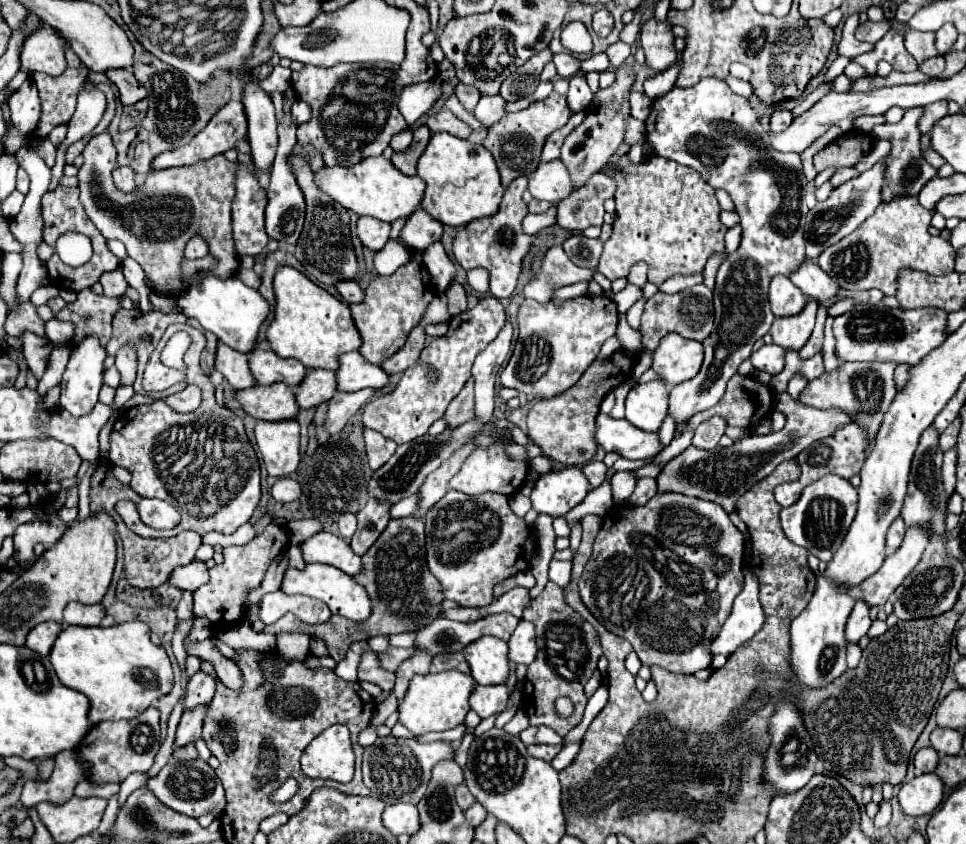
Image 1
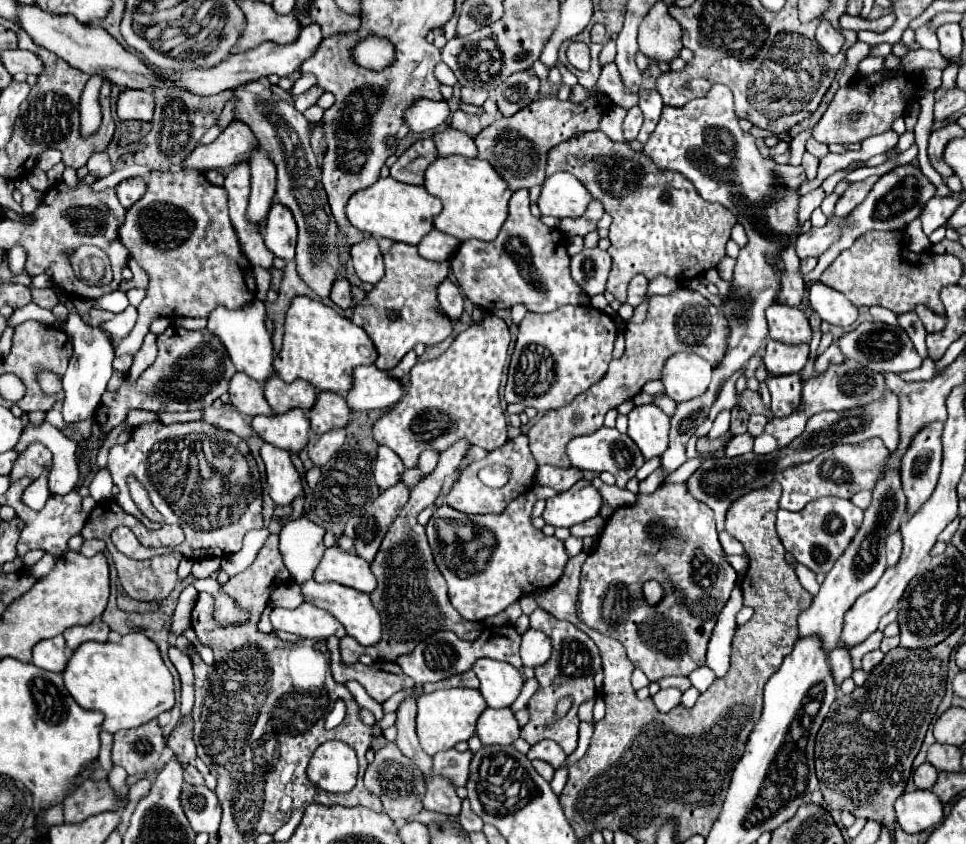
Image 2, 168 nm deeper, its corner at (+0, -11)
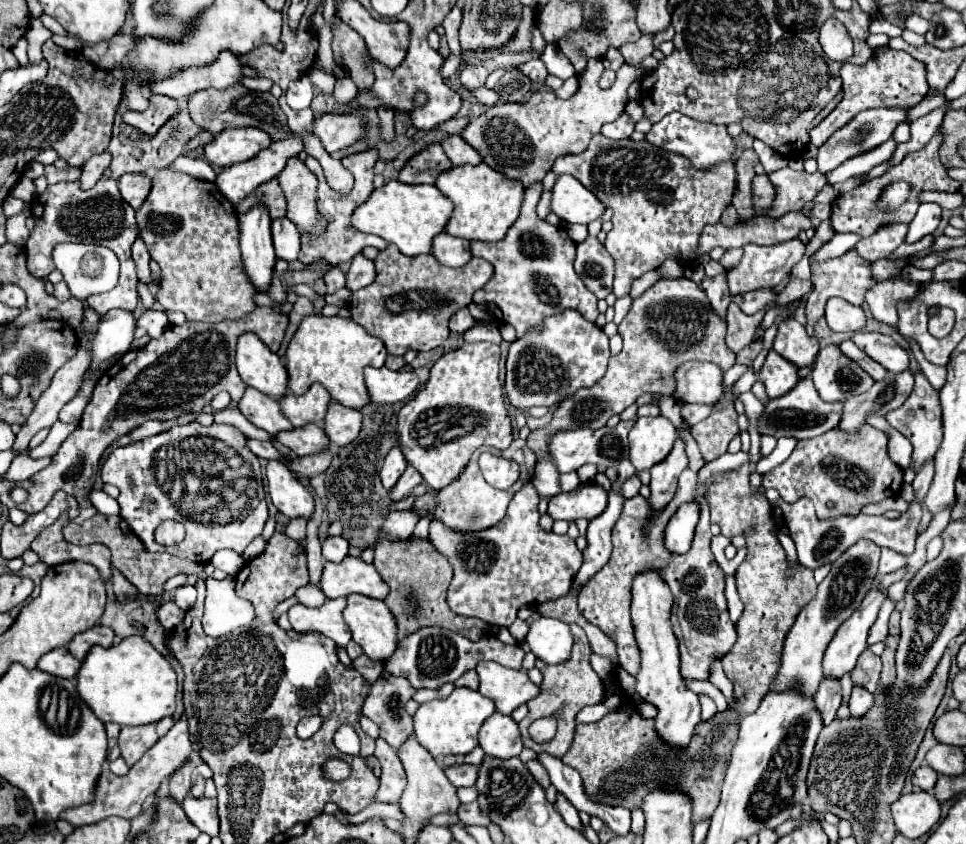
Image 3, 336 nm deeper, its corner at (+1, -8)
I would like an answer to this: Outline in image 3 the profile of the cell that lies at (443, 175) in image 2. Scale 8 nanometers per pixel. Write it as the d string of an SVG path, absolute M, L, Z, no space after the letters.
M481 162L479 166L453 166L449 174L441 174L441 178L437 178L435 186L455 204L445 232L457 238L483 242L499 242L505 238L507 230L519 218L525 192L525 186L519 180L495 172L485 162Z

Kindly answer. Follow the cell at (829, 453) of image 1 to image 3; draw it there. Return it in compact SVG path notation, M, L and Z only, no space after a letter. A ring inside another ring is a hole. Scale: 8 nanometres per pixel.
M863 424L855 434L847 434L843 430L829 430L817 438L811 440L801 440L797 442L795 450L791 452L791 456L779 464L777 468L773 468L771 472L767 472L763 476L763 488L775 488L779 490L781 498L785 502L797 502L797 498L801 496L809 496L815 504L815 510L819 514L819 520L825 518L839 518L839 516L855 516L861 512L861 508L865 504L871 502L881 502L883 498L891 498L893 494L897 496L903 484L903 470L893 464L893 460L887 454L887 440L889 436L883 430L877 430L869 424ZM827 502L833 502L833 510L827 508Z

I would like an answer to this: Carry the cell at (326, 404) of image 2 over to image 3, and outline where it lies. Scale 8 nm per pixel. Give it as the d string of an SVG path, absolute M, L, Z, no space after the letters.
M331 402L323 428L331 444L343 448L343 446L349 446L359 436L361 422L363 422L363 416L359 410L349 410L337 402Z

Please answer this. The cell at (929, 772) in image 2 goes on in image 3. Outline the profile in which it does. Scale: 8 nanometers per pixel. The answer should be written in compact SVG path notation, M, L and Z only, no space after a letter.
M921 766L921 768L917 768L913 772L911 782L913 782L915 788L925 790L925 792L931 792L935 788L935 782L937 782L937 772L933 772L929 766Z

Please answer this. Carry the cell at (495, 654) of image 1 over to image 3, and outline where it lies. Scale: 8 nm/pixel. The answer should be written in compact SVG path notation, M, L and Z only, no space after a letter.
M481 662L477 666L481 680L479 692L487 698L493 698L501 714L511 714L515 708L527 704L539 696L539 686L533 684L525 670L505 668L495 662Z

